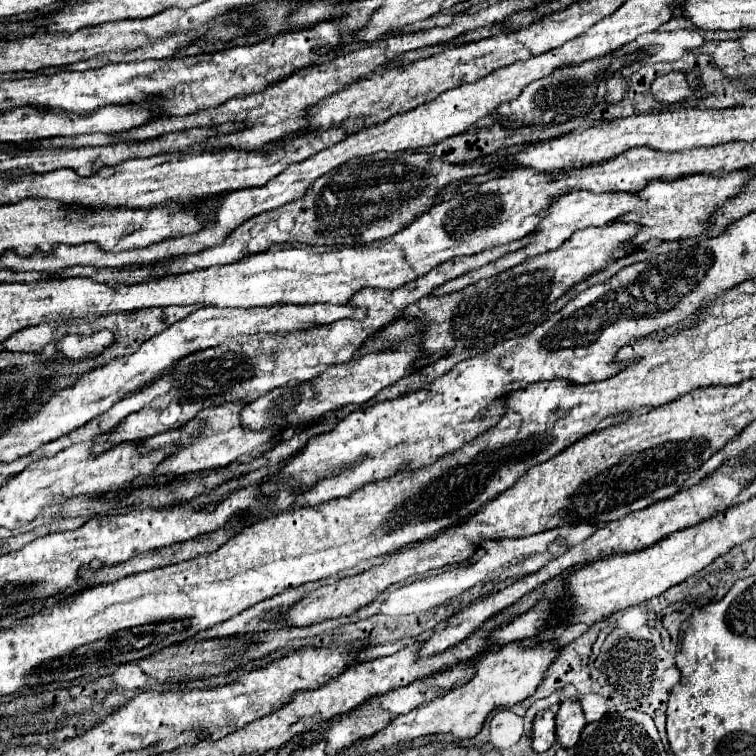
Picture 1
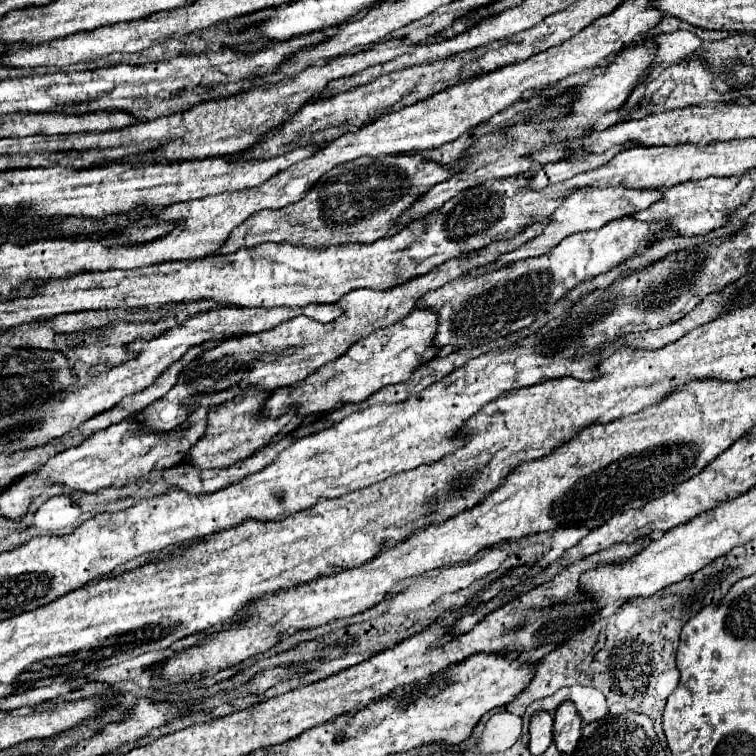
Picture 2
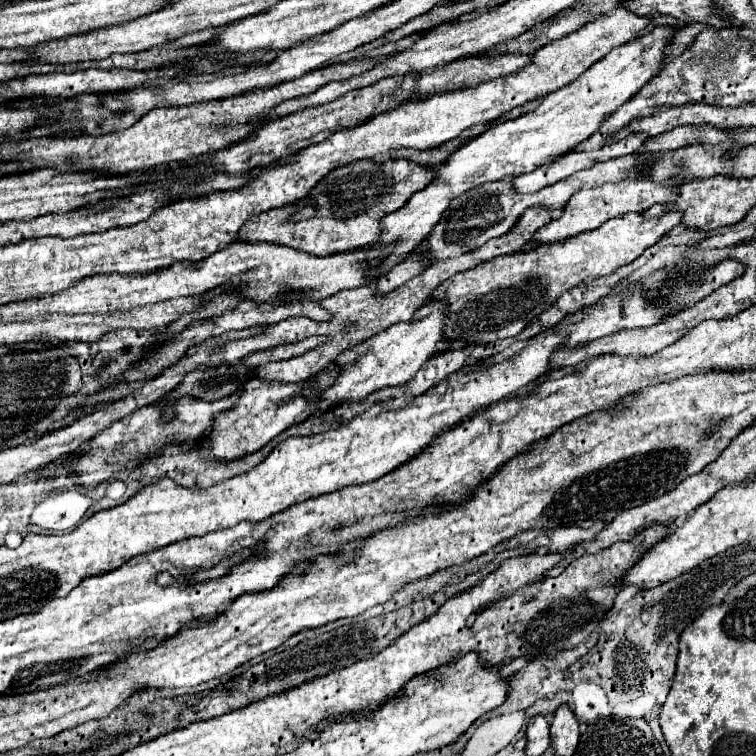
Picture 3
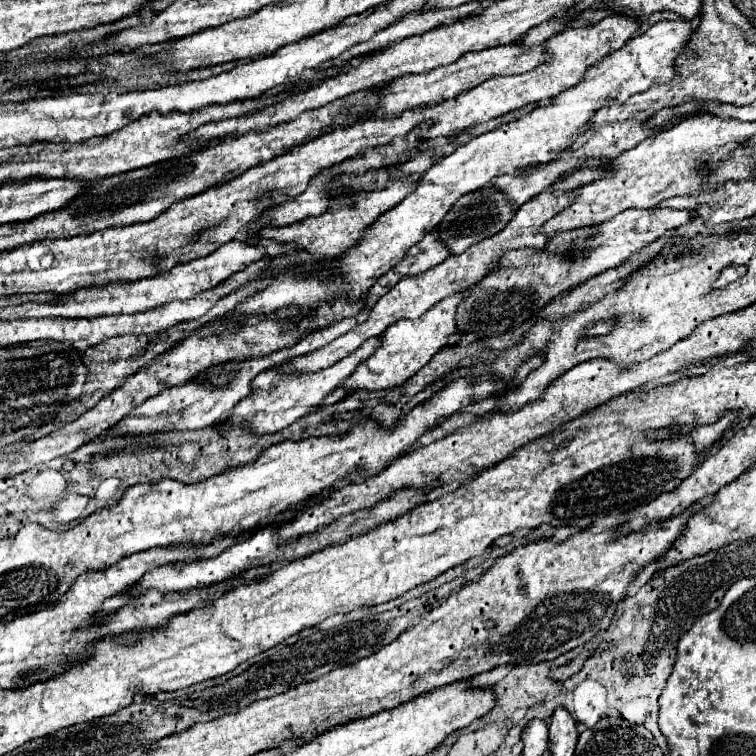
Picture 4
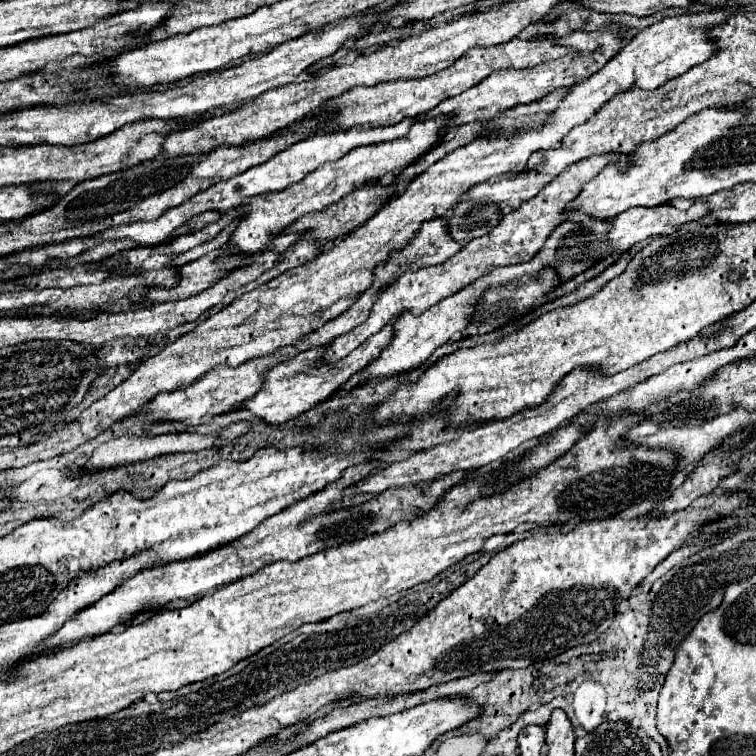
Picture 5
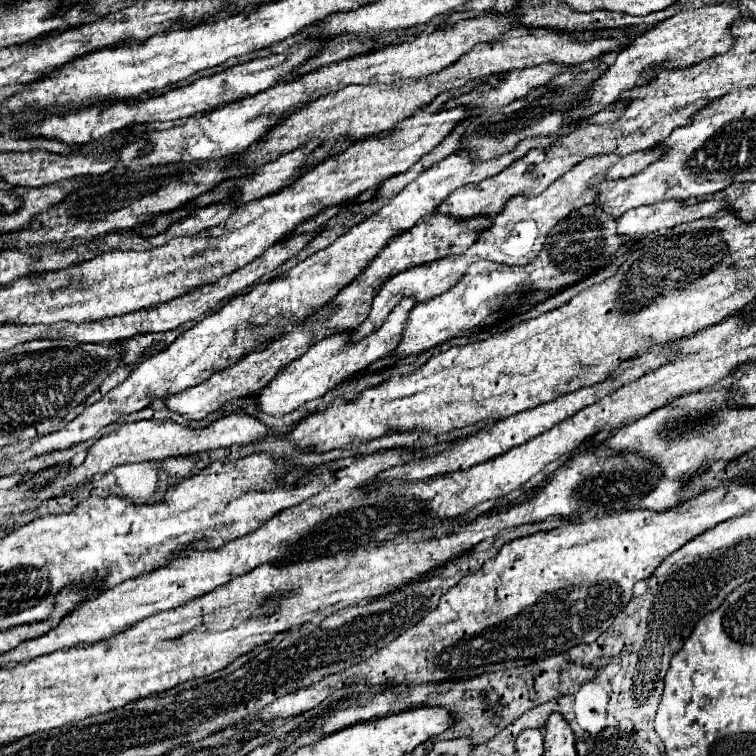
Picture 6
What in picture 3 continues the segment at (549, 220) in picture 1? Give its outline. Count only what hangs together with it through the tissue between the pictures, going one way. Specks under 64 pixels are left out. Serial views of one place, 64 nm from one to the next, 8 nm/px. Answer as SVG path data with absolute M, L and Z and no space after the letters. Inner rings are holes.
M636 176L634 180L620 180L616 184L602 184L600 188L590 188L590 190L578 190L568 204L562 210L562 216L548 222L536 236L534 236L534 244L524 246L524 250L534 248L536 244L552 244L552 242L560 242L566 240L570 236L576 236L580 232L588 232L588 230L596 230L600 224L604 224L610 218L622 216L626 212L644 212L654 204L666 204L666 202L674 202L676 196L674 192L678 192L678 184L654 184L654 180L646 180L646 176Z

